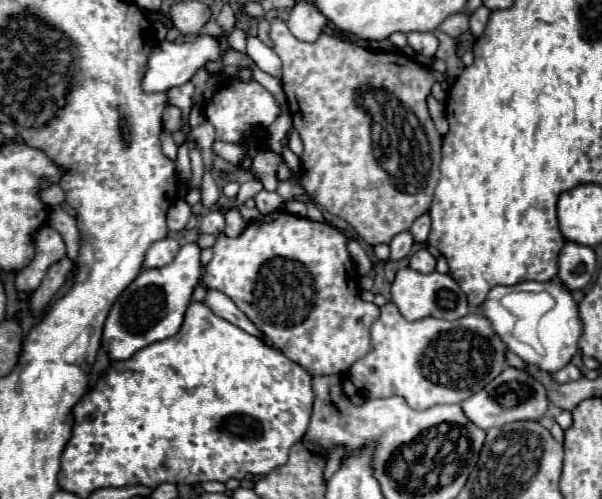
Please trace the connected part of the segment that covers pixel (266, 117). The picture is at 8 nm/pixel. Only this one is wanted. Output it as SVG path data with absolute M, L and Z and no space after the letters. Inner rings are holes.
M233 79L231 83L219 85L219 89L213 93L213 97L209 101L205 101L203 115L215 127L216 140L239 144L245 141L245 137L255 127L269 127L277 119L279 103L255 79L249 79L249 81Z

